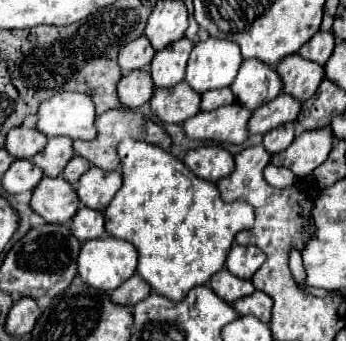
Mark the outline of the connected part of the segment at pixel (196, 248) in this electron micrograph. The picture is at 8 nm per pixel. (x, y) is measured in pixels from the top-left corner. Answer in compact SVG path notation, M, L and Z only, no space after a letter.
M125 136L117 148L121 158L123 186L115 194L113 202L105 208L105 228L111 236L123 238L135 244L139 252L137 274L151 284L153 292L167 296L169 300L183 300L195 286L207 284L213 274L225 266L225 258L235 242L235 234L253 228L253 206L245 200L225 202L215 182L195 176L181 160L165 152L163 148Z

